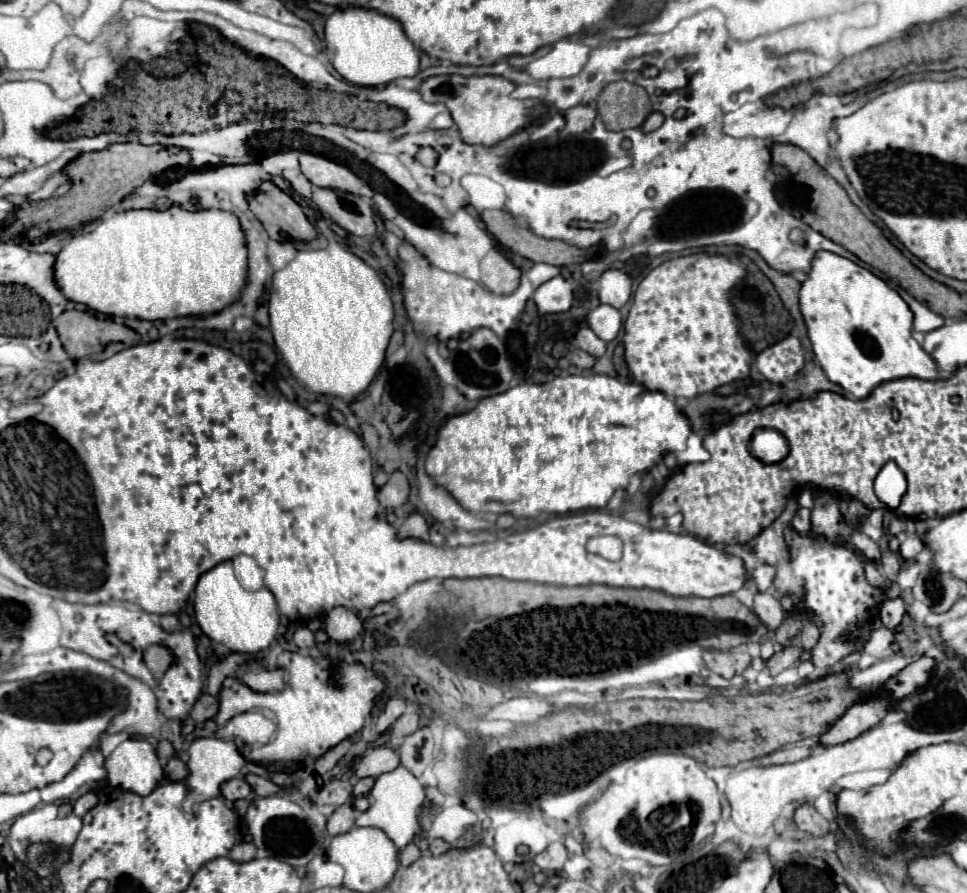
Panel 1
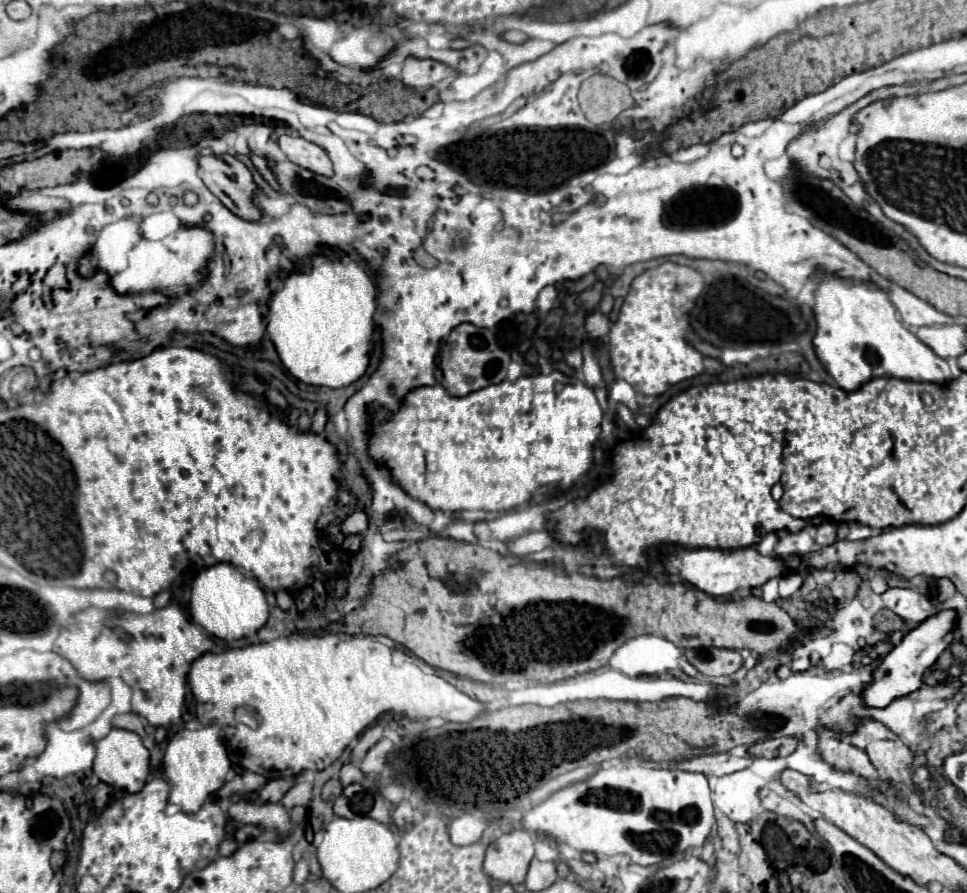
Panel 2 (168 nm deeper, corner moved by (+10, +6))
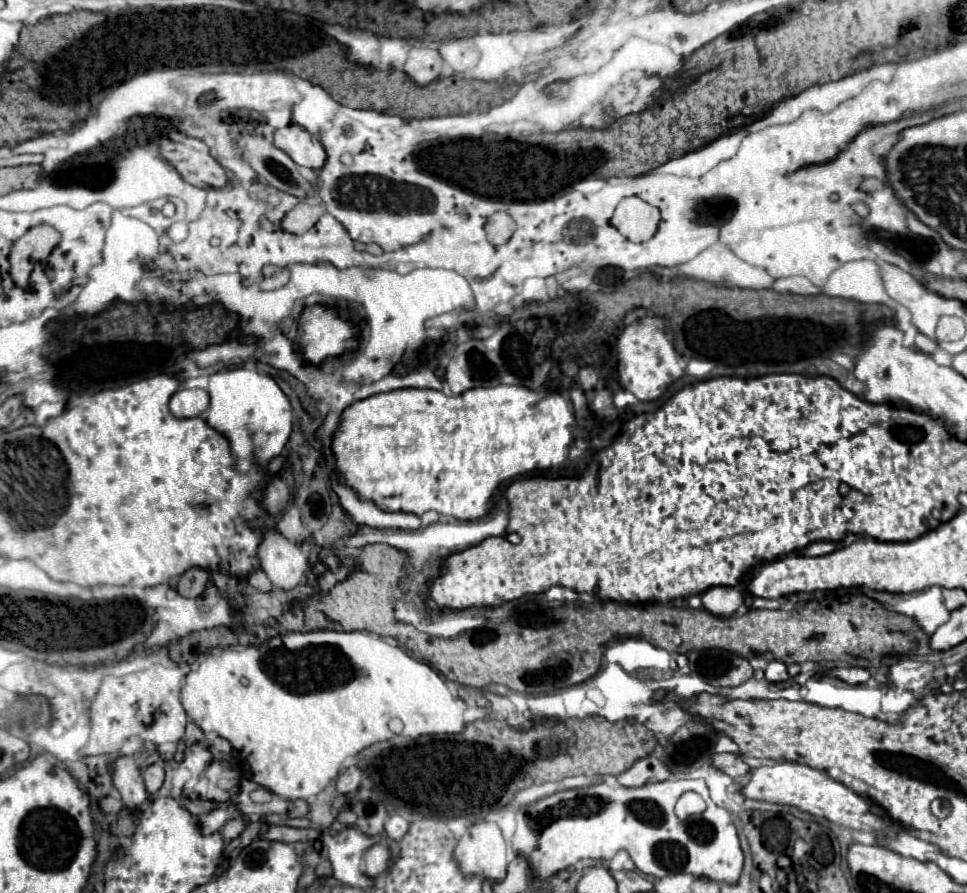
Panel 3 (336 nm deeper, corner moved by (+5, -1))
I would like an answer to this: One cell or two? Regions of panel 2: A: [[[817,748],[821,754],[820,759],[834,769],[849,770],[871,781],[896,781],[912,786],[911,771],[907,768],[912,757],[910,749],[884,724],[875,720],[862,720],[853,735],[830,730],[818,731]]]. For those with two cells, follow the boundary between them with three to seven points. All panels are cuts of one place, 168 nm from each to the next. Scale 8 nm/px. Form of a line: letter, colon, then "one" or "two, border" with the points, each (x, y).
A: one

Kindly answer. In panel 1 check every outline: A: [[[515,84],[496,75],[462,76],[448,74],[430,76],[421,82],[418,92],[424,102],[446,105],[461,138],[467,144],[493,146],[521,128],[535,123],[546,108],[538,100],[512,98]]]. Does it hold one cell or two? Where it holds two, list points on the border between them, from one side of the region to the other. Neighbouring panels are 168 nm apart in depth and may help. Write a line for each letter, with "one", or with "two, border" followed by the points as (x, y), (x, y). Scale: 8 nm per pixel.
A: one

